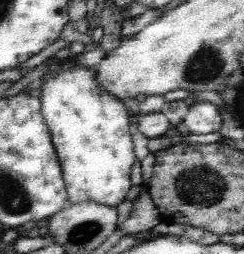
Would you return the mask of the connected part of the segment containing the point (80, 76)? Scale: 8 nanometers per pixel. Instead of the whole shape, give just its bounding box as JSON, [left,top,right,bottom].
[39,59,136,209]

